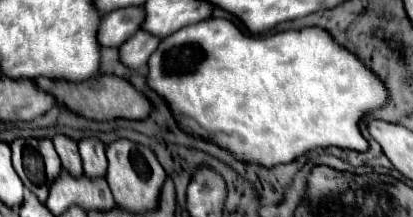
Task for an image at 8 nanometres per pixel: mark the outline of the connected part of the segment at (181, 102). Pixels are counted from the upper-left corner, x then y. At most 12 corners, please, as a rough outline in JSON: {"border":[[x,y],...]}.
{"border":[[183,27],[149,85],[265,167],[367,151],[385,83],[329,31]]}

